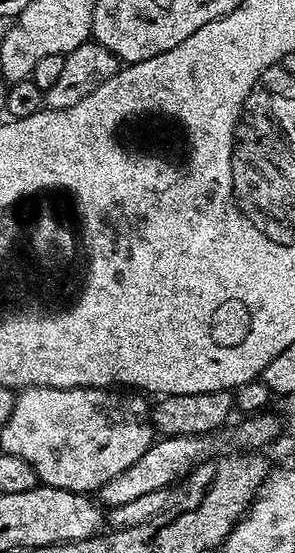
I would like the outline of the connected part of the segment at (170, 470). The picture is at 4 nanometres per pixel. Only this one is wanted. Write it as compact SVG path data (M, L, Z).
M219 433L187 434L186 436L164 436L153 441L150 449L142 452L142 456L130 468L126 468L126 471L118 473L99 487L96 491L97 501L103 507L112 509L127 504L137 497L146 496L150 492L175 487L177 483L187 478L193 468L225 453L226 446L220 437Z

